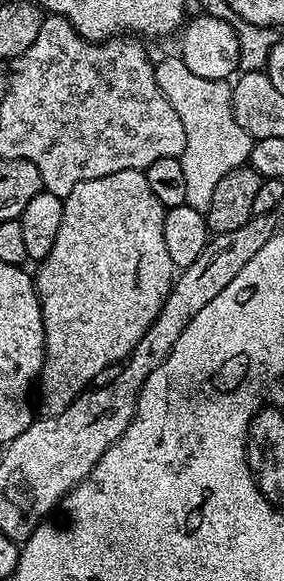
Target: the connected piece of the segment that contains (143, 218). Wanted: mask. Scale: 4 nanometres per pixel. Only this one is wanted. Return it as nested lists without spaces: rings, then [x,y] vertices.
[[[124,170],[123,172],[111,172],[111,176],[99,176],[95,180],[83,180],[71,188],[71,192],[63,199],[63,224],[59,224],[59,236],[55,236],[55,244],[51,252],[40,259],[41,266],[35,270],[35,285],[41,315],[43,316],[43,332],[45,333],[45,362],[41,366],[39,375],[39,390],[41,386],[41,410],[42,415],[58,414],[63,408],[70,406],[79,395],[90,389],[91,383],[103,368],[116,366],[124,363],[129,353],[143,340],[143,332],[151,328],[151,324],[159,316],[163,304],[167,300],[169,290],[175,281],[175,267],[171,256],[167,253],[167,243],[163,240],[163,220],[165,219],[166,207],[155,200],[155,192],[151,192],[147,184],[147,176],[143,170]]]

